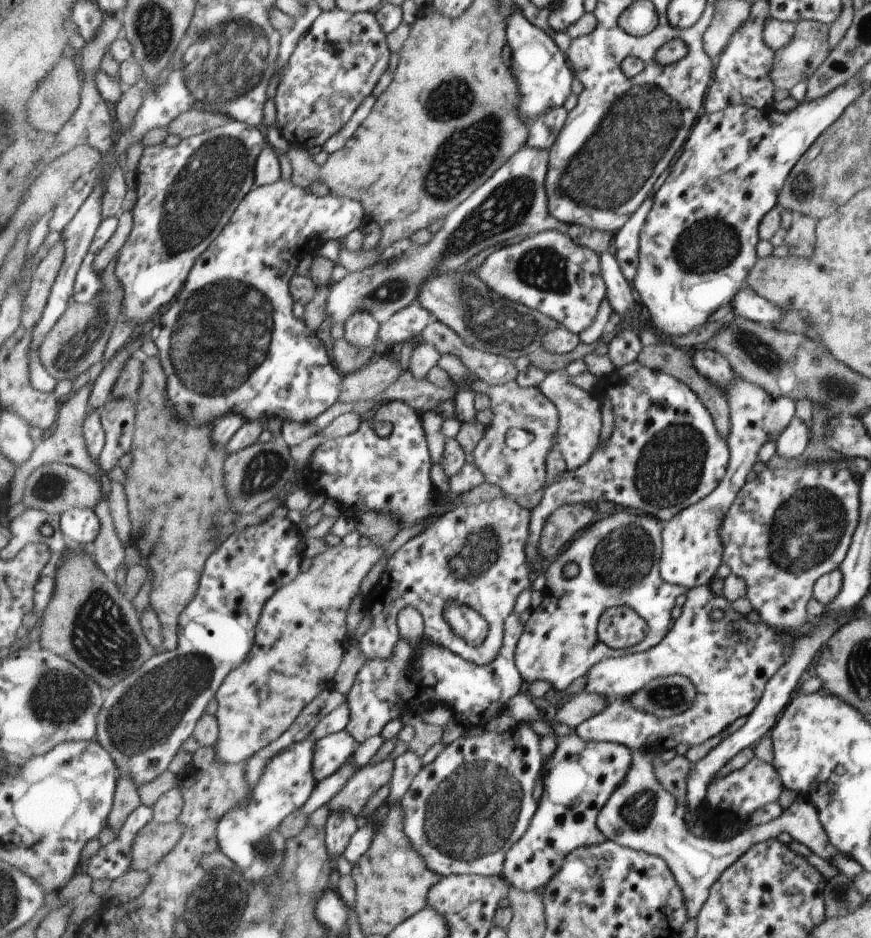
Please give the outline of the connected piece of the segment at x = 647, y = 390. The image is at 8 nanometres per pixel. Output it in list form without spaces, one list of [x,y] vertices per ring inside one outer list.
[[[633,361],[614,368],[614,371],[601,378],[594,386],[594,392],[604,394],[610,399],[615,414],[615,427],[611,438],[602,442],[593,453],[591,460],[576,471],[567,470],[558,483],[548,486],[532,511],[530,539],[527,545],[528,560],[531,566],[543,560],[540,540],[544,526],[559,507],[571,503],[587,502],[595,506],[596,502],[613,502],[617,509],[630,510],[659,519],[665,524],[678,512],[705,499],[727,471],[727,446],[723,436],[715,428],[710,411],[699,396],[683,381],[668,373],[647,368]]]

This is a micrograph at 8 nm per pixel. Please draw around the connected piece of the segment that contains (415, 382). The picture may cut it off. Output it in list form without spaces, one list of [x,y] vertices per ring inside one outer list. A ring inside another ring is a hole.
[[[403,371],[397,382],[394,382],[380,401],[403,401],[413,406],[417,412],[424,414],[437,408],[440,402],[454,399],[456,387],[453,383],[447,387],[437,387],[435,384],[425,382],[424,379],[416,379],[412,372]]]

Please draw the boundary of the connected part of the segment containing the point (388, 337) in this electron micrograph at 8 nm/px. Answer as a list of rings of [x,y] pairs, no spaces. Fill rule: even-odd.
[[[418,300],[381,324],[379,340],[383,348],[397,342],[406,342],[419,336],[423,330],[435,322],[437,322],[436,316]]]

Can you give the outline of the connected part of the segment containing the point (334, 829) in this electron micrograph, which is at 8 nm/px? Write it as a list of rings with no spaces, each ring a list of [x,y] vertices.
[[[333,811],[326,824],[326,843],[331,860],[343,856],[351,838],[359,830],[359,818],[351,813]]]

